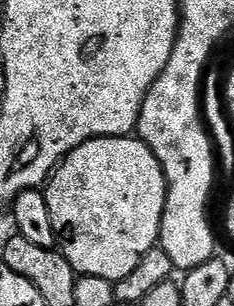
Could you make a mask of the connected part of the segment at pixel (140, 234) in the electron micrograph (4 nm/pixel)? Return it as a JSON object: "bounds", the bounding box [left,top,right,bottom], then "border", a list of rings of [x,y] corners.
{"bounds":[43,135,165,282],"border":[[[136,135],[104,136],[83,142],[57,165],[43,188],[51,226],[57,235],[56,247],[78,274],[107,278],[114,282],[127,278],[139,258],[158,243],[161,215],[165,209],[165,175],[151,150]]]}

